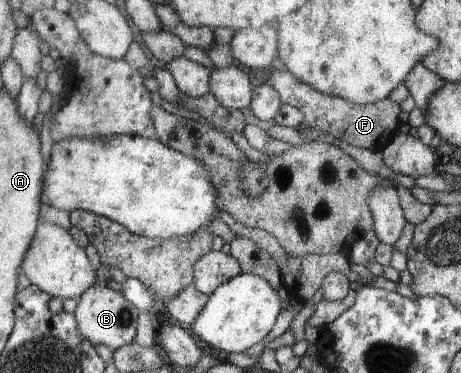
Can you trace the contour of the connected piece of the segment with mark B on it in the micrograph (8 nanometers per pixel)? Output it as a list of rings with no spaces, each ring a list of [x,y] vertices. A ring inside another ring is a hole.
[[[94,284],[78,297],[75,318],[79,319],[79,331],[93,345],[104,344],[115,351],[121,346],[130,344],[137,333],[136,319],[139,317],[139,307],[128,302],[120,291],[110,289],[106,284]]]

